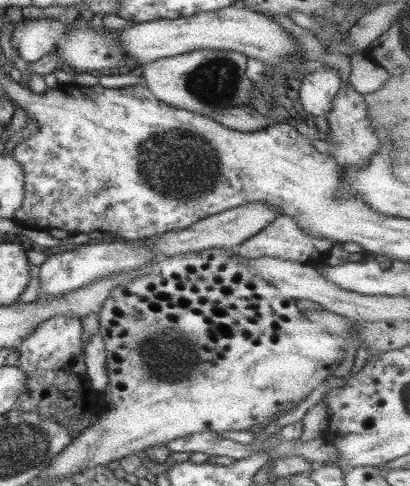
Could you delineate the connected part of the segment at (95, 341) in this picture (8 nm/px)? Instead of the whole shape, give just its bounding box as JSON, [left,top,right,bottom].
[83,334,107,394]

